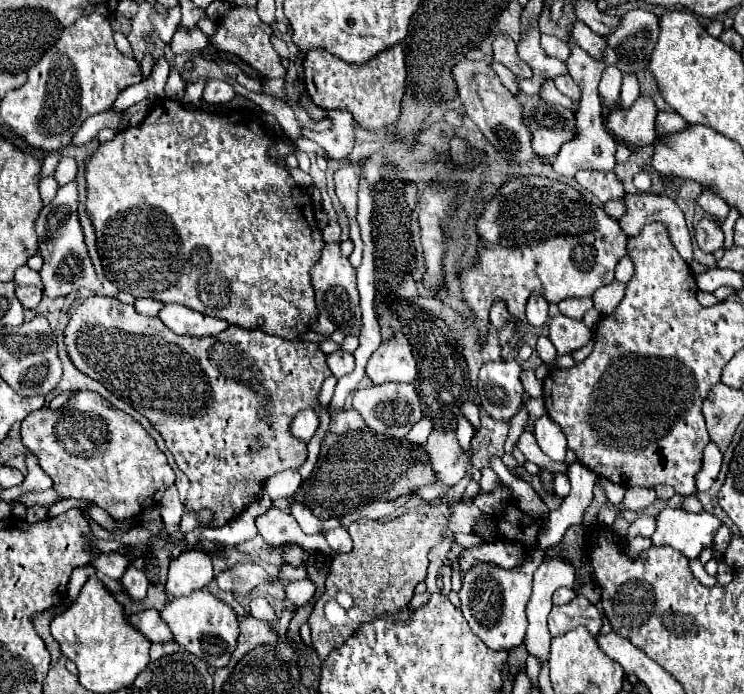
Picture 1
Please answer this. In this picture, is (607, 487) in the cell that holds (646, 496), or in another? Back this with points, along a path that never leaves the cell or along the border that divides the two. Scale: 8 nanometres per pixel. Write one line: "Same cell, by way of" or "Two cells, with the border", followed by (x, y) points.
Two cells, with the border (607, 501), (613, 502), (614, 504), (621, 504), (626, 493), (626, 489)

